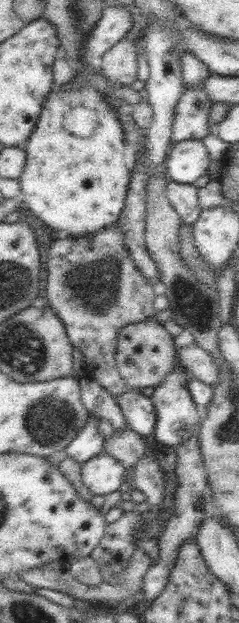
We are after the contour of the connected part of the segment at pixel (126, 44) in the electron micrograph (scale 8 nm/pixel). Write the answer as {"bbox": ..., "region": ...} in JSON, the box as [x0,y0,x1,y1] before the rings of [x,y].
{"bbox":[100,38,139,86],"region":[[[126,38],[105,54],[100,72],[109,81],[129,86],[139,80],[139,58],[137,43],[131,38]]]}

